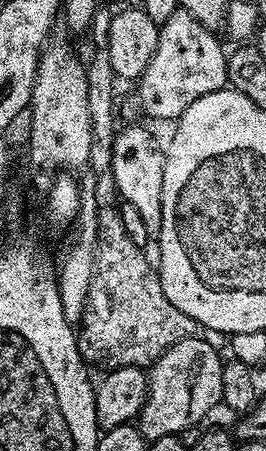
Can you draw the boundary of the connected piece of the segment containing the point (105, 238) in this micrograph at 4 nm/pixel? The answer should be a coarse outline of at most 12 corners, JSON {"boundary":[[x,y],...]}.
{"boundary":[[109,170],[96,174],[87,301],[127,366],[146,369],[197,325],[161,290],[121,222]]}

